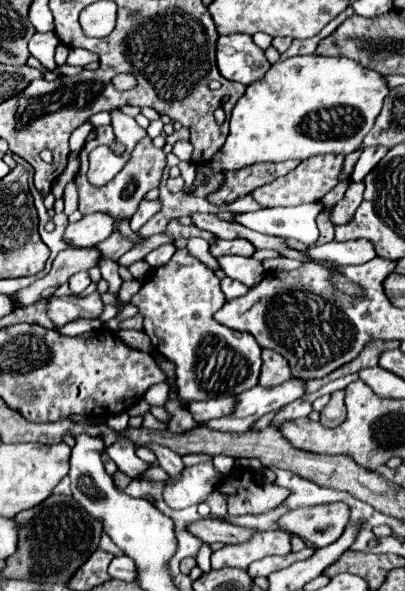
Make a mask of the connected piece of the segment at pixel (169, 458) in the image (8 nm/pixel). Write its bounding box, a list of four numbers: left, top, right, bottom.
[149,444,185,482]

